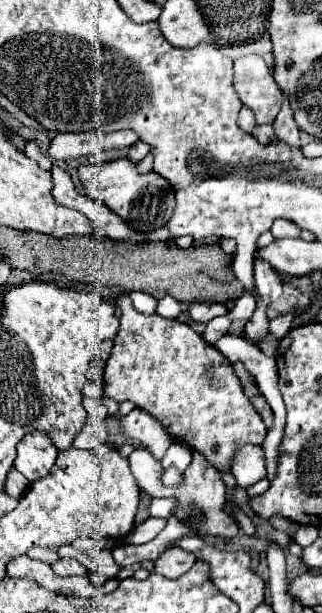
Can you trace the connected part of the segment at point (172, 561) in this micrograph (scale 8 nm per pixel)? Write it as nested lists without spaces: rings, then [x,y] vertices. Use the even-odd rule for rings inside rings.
[[[172,547],[164,551],[156,561],[154,561],[154,573],[166,577],[166,579],[178,579],[184,575],[192,565],[196,563],[194,553],[188,553],[180,547]]]

